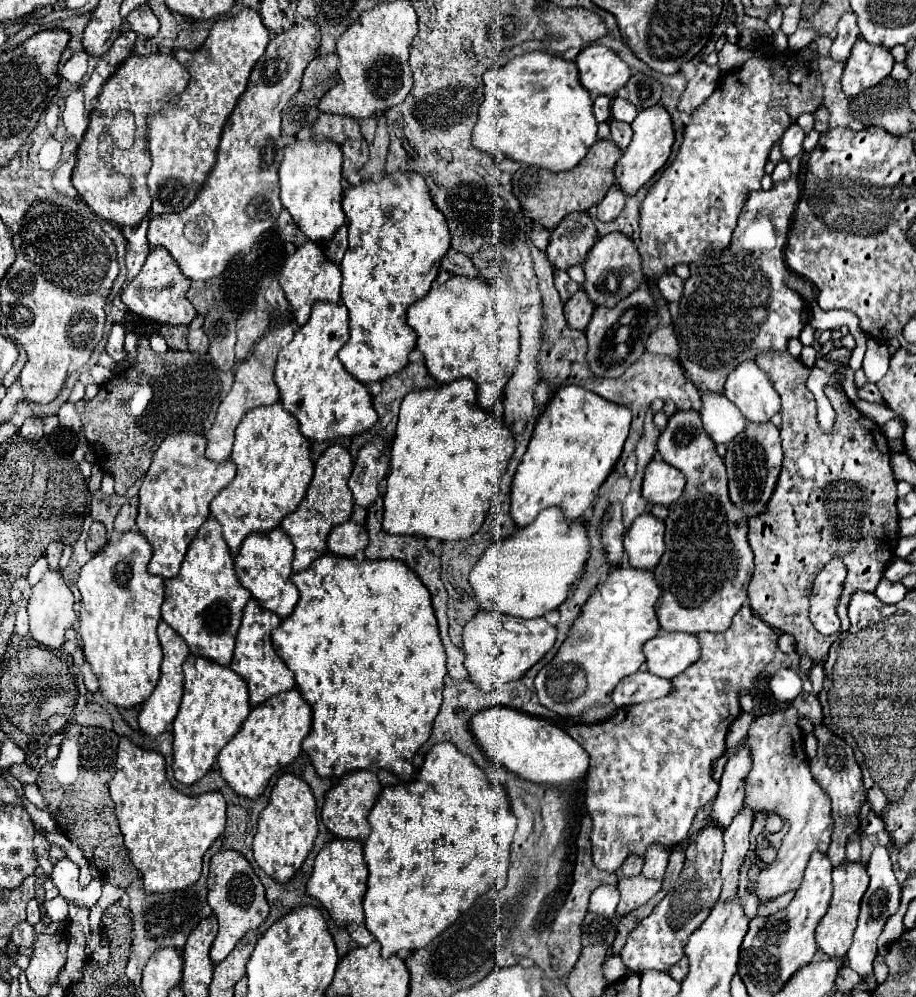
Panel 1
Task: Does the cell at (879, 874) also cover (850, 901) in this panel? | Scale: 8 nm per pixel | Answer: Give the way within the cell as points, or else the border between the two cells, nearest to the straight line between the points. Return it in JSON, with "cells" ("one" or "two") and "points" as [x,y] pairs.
{"cells":"two","points":[[845,958],[853,943],[853,934],[857,927],[864,893],[866,893],[869,887],[867,864]]}

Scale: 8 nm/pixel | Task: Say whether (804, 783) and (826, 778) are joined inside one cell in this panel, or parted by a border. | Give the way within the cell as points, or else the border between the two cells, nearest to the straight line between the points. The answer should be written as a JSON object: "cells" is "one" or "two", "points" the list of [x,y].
{"cells":"two","points":[[809,758],[809,766],[816,783],[822,787],[831,799],[831,816],[834,820],[834,828],[827,854]]}

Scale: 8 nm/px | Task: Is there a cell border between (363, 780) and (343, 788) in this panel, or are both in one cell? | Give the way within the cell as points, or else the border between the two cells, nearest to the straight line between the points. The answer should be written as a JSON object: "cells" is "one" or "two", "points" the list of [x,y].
{"cells":"one","points":[[352,779]]}

